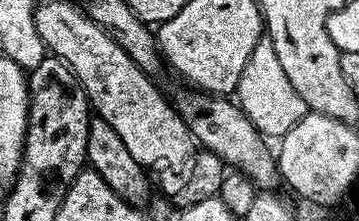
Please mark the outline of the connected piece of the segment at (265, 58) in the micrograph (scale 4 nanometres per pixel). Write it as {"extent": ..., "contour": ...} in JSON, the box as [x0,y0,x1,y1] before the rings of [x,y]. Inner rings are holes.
{"extent":[234,37,309,137],"contour":[[[267,37],[261,38],[254,45],[253,52],[242,69],[234,95],[246,117],[265,137],[285,135],[287,131],[294,129],[294,125],[298,125],[298,121],[302,121],[304,115],[309,114],[306,101],[302,101],[302,97],[298,97],[298,89],[290,85],[290,77],[286,77],[282,64],[278,61],[278,53],[274,53],[274,45]]]}

